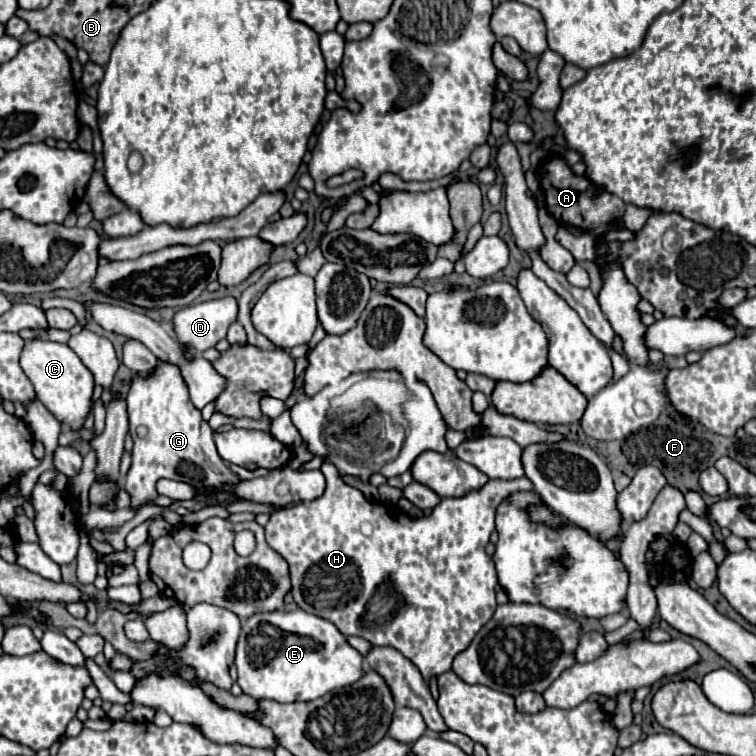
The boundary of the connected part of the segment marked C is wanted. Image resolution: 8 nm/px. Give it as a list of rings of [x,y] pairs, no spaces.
[[[28,340],[20,356],[20,366],[34,384],[36,398],[52,412],[52,416],[60,424],[72,430],[80,430],[92,410],[94,392],[94,376],[82,364],[82,360],[66,344],[50,340]]]

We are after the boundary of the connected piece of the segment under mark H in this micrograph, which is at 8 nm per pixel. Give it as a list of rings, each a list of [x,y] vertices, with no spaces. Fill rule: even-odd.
[[[324,462],[322,464],[322,474],[326,476],[326,492],[312,500],[312,502],[306,502],[306,504],[296,504],[294,508],[286,508],[286,510],[280,510],[280,512],[274,512],[268,520],[268,524],[264,526],[266,528],[266,542],[272,550],[276,550],[286,562],[288,562],[288,568],[290,568],[290,580],[292,580],[292,596],[294,596],[294,602],[298,604],[298,608],[302,608],[304,612],[310,612],[314,616],[320,616],[324,620],[330,620],[332,624],[336,624],[336,628],[344,634],[344,636],[362,636],[366,638],[368,642],[372,642],[374,646],[390,646],[390,648],[396,648],[398,652],[402,652],[408,660],[412,660],[418,670],[422,672],[424,680],[430,680],[430,676],[438,676],[446,670],[452,668],[452,658],[464,650],[464,646],[468,646],[468,642],[472,642],[472,638],[476,636],[476,632],[492,618],[494,610],[496,610],[496,594],[494,594],[494,586],[498,584],[498,578],[496,578],[496,568],[494,568],[494,562],[492,558],[484,552],[488,540],[490,540],[490,534],[494,530],[494,514],[496,514],[496,506],[512,492],[518,492],[518,490],[532,490],[532,482],[528,478],[516,478],[516,480],[488,480],[482,488],[478,490],[470,490],[468,494],[464,496],[458,496],[458,498],[440,498],[440,504],[430,512],[430,516],[424,516],[424,518],[410,518],[402,508],[398,506],[390,506],[390,504],[378,504],[378,502],[368,502],[360,490],[352,488],[352,486],[346,486],[338,474],[338,468],[332,464],[332,462]],[[380,586],[386,586],[388,588],[388,606],[394,608],[392,614],[388,614],[388,620],[382,618],[382,620],[372,620],[368,616],[368,602],[374,598],[374,594],[380,590]]]

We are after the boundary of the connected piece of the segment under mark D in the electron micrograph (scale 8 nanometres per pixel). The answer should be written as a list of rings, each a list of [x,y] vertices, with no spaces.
[[[232,296],[180,308],[172,318],[176,342],[196,352],[214,348],[226,338],[228,326],[238,320],[238,302]]]

